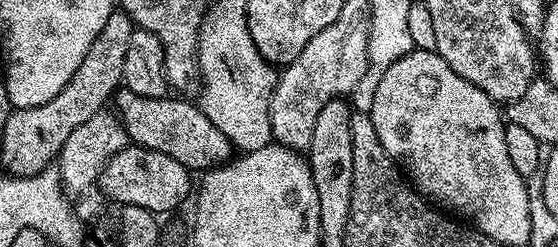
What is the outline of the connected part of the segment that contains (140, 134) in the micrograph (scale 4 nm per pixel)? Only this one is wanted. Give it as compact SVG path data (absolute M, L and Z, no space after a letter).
M121 85L115 89L112 101L118 105L119 118L133 144L169 155L188 170L217 168L233 156L230 140L204 115L201 106L188 102L191 100L187 98L137 96L130 88Z

